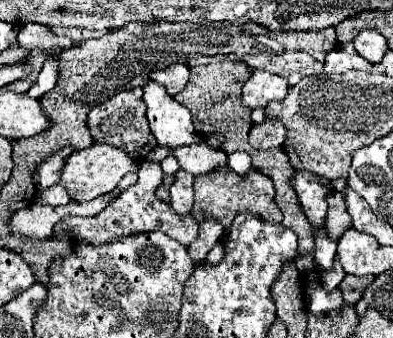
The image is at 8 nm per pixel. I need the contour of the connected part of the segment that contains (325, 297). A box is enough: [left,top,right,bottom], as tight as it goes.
[306,271,346,315]

